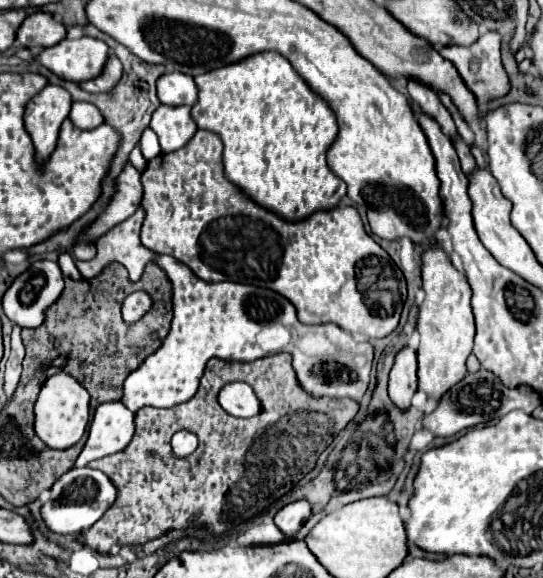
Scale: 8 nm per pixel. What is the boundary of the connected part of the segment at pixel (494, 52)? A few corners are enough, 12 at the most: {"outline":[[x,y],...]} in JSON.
{"outline":[[498,32],[438,50],[478,108],[510,92]]}

